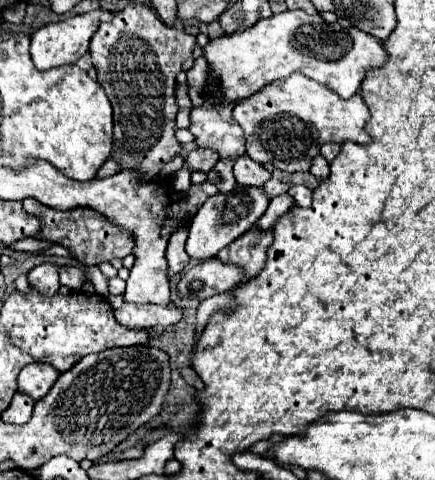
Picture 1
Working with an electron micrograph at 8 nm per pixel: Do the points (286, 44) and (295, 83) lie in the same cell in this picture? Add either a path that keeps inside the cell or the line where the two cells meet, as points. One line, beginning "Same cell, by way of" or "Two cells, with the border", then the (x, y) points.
Two cells, with the border (257, 93), (261, 92), (267, 85), (285, 80), (285, 77), (290, 76), (294, 72), (301, 72), (304, 76), (330, 87), (331, 91), (334, 92)

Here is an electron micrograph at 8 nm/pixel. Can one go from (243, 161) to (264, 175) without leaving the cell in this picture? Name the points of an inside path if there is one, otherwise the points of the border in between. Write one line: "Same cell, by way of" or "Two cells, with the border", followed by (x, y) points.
Same cell, by way of (249, 162)

